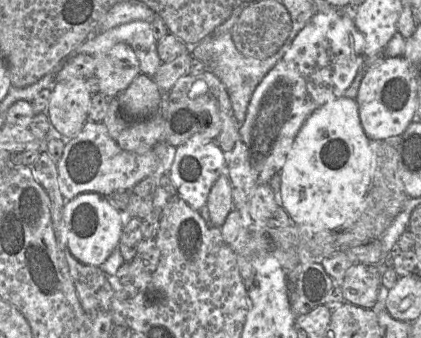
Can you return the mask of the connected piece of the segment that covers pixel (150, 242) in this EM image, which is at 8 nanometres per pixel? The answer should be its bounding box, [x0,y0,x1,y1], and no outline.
[130,239,160,291]

